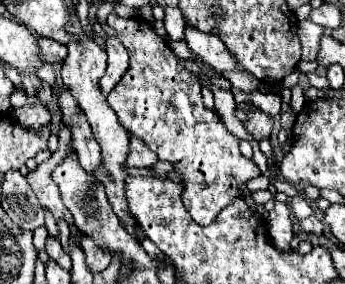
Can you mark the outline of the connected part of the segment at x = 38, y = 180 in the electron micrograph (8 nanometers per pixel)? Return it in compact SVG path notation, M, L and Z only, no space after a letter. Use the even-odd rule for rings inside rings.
M60 125L58 137L60 137L58 151L52 153L52 157L46 163L38 165L38 169L28 175L28 183L30 183L32 191L36 193L38 201L46 209L50 209L54 213L54 217L66 219L70 223L70 213L66 213L66 207L62 207L62 199L58 199L58 185L52 181L50 173L62 161L62 155L66 155L66 147L72 147L72 139L70 139L70 133L66 131L64 125Z

